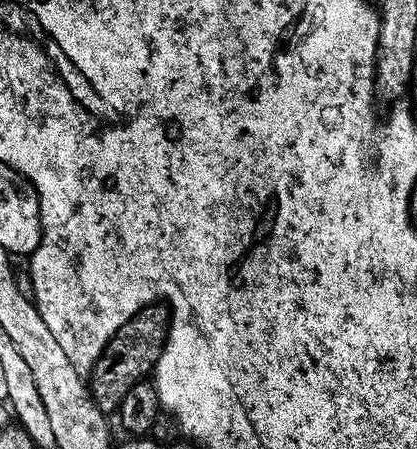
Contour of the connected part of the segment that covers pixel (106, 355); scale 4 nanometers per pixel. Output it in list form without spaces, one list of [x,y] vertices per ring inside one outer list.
[[[168,305],[145,306],[134,318],[127,320],[127,324],[114,330],[112,340],[105,345],[100,354],[96,355],[94,362],[97,363],[94,364],[93,371],[92,366],[88,371],[87,385],[95,404],[105,415],[112,415],[120,408],[123,396],[127,396],[127,392],[131,392],[131,388],[135,388],[137,382],[150,377],[165,347],[170,317]]]

